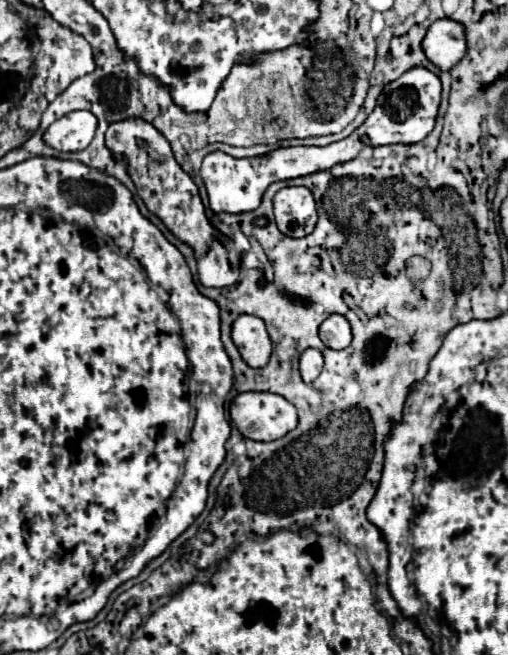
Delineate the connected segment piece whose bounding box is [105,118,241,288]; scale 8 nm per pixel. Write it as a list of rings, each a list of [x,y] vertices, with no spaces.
[[[131,118],[123,122],[113,122],[107,128],[105,146],[111,150],[111,154],[115,154],[115,158],[127,158],[127,174],[131,176],[139,198],[147,204],[149,212],[159,216],[177,240],[193,248],[199,268],[199,282],[203,286],[215,288],[235,284],[235,280],[239,278],[241,254],[235,250],[233,240],[221,236],[221,232],[213,228],[207,220],[205,206],[201,202],[195,182],[175,162],[171,146],[163,138],[163,134],[159,134],[159,130],[155,130],[155,126],[151,126],[149,122],[141,118]]]

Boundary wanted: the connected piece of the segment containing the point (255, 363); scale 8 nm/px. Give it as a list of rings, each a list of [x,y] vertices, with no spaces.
[[[243,314],[233,322],[231,338],[241,352],[241,358],[251,368],[263,368],[271,356],[271,340],[265,328],[265,322],[257,316]]]

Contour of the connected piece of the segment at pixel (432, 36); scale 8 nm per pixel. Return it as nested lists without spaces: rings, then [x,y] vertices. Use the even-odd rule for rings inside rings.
[[[449,18],[433,22],[423,38],[423,52],[439,70],[451,70],[465,56],[463,26]]]

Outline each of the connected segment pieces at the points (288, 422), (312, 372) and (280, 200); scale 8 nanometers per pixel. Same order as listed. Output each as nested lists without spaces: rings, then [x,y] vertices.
[[[247,392],[239,394],[229,408],[233,424],[239,428],[239,432],[245,438],[259,440],[259,442],[271,442],[277,438],[283,438],[289,430],[297,426],[297,410],[293,404],[289,404],[283,396],[271,394],[271,392]]]
[[[307,348],[303,354],[301,354],[301,360],[299,360],[299,370],[301,370],[301,378],[309,384],[313,382],[321,370],[323,370],[323,354],[315,348]]]
[[[281,188],[273,198],[277,228],[291,238],[309,236],[317,224],[315,200],[309,188]]]

